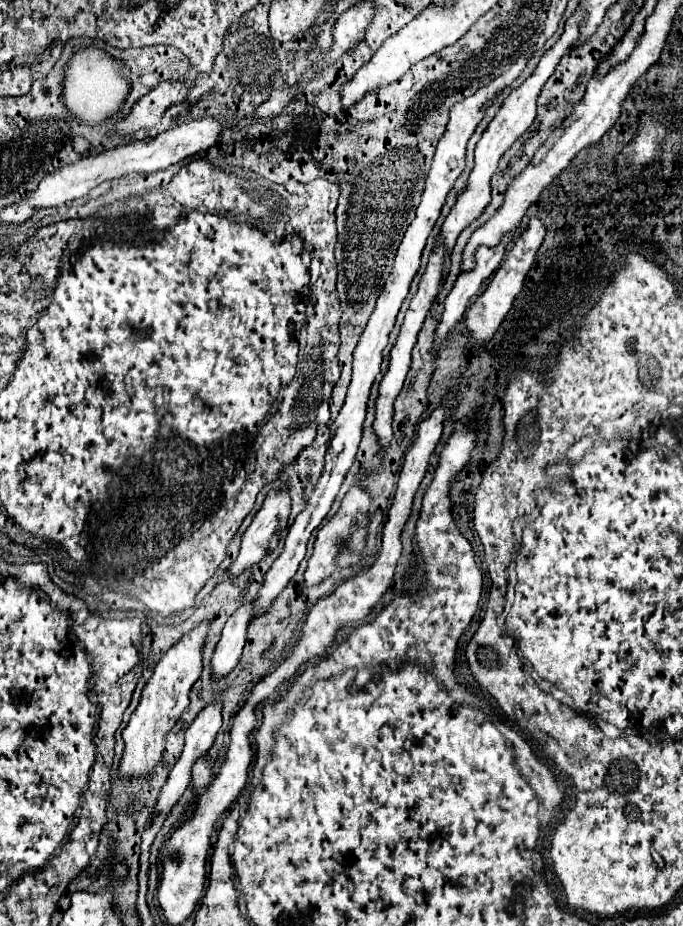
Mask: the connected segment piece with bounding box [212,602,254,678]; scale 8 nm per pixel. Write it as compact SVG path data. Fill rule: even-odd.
M244 602L224 624L222 638L212 656L212 674L214 678L226 676L238 664L238 654L242 654L246 642L246 628L250 624L250 616L254 610L254 602Z

